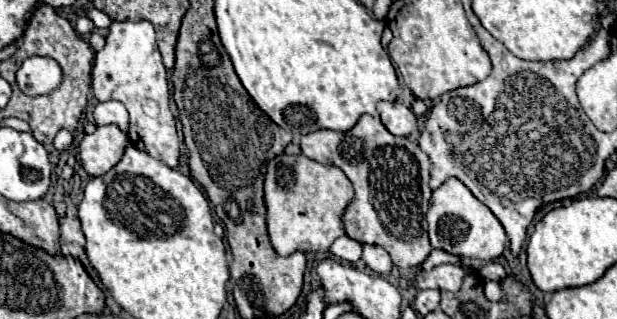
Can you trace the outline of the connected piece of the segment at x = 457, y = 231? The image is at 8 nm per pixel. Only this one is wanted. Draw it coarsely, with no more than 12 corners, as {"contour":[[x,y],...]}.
{"contour":[[456,178],[432,192],[432,248],[496,260],[502,224]]}

